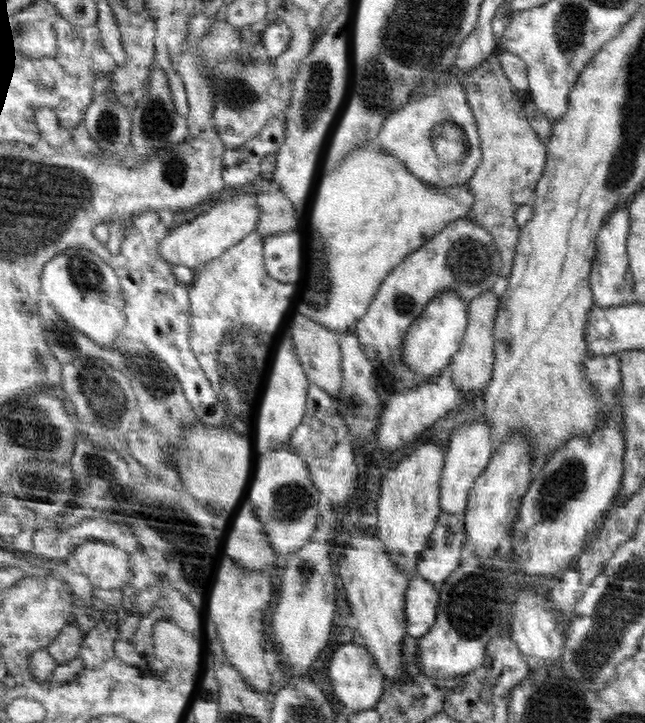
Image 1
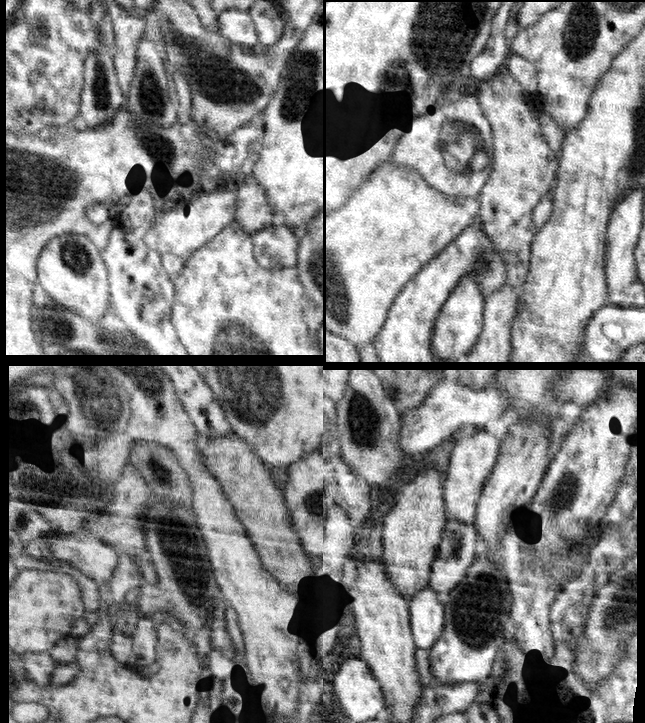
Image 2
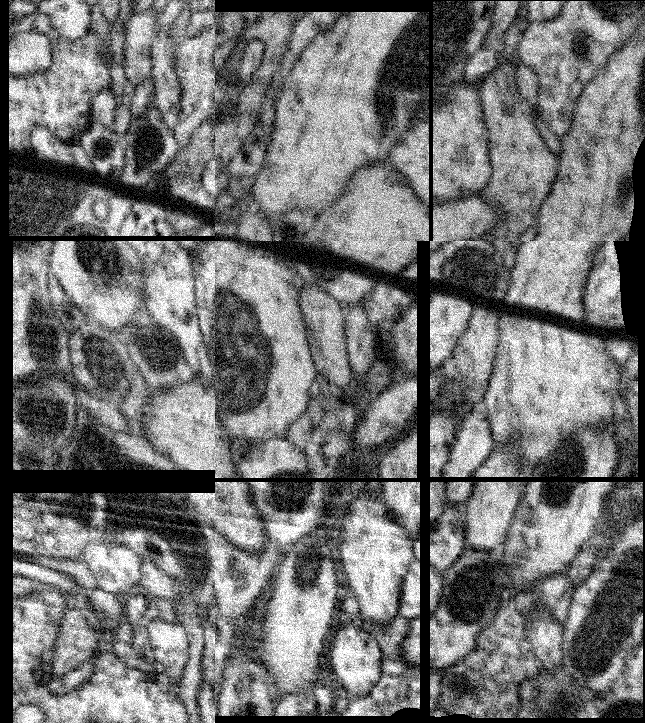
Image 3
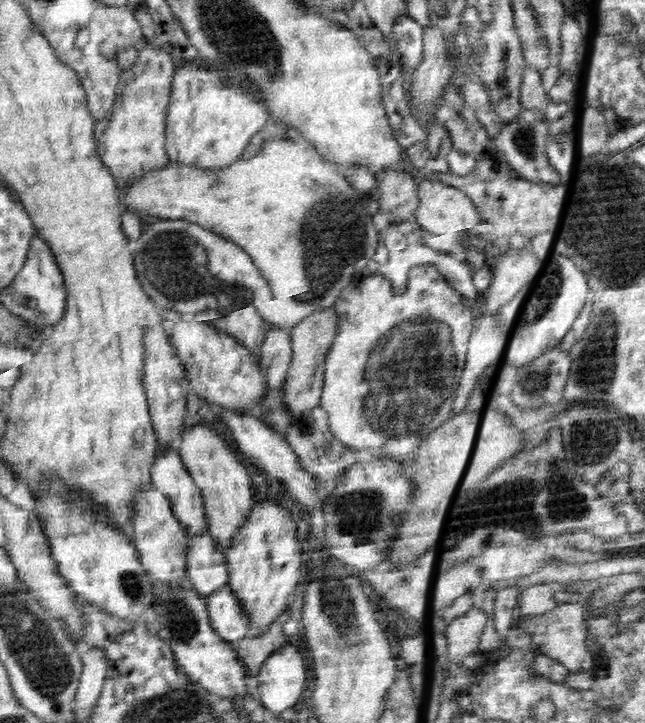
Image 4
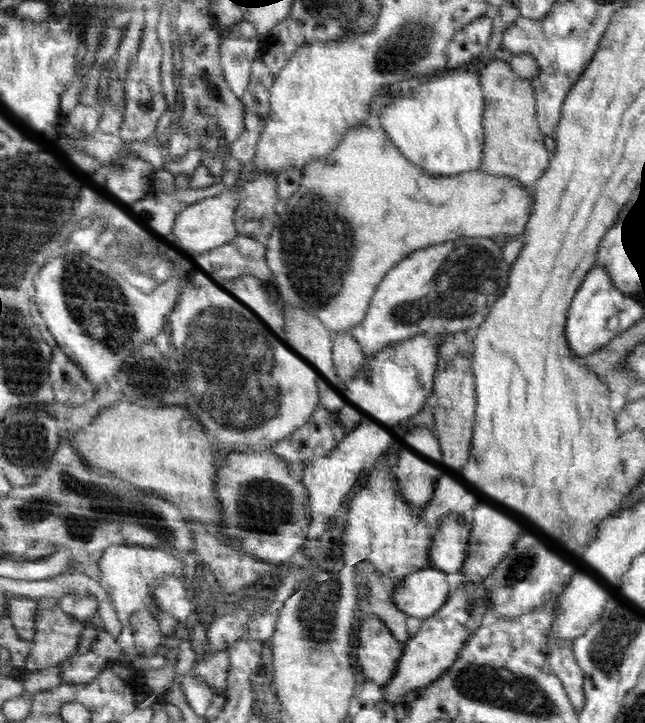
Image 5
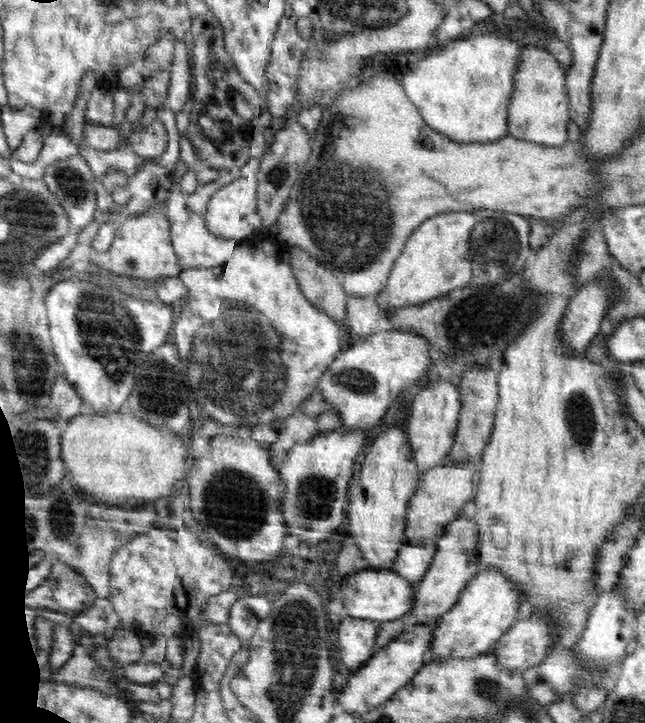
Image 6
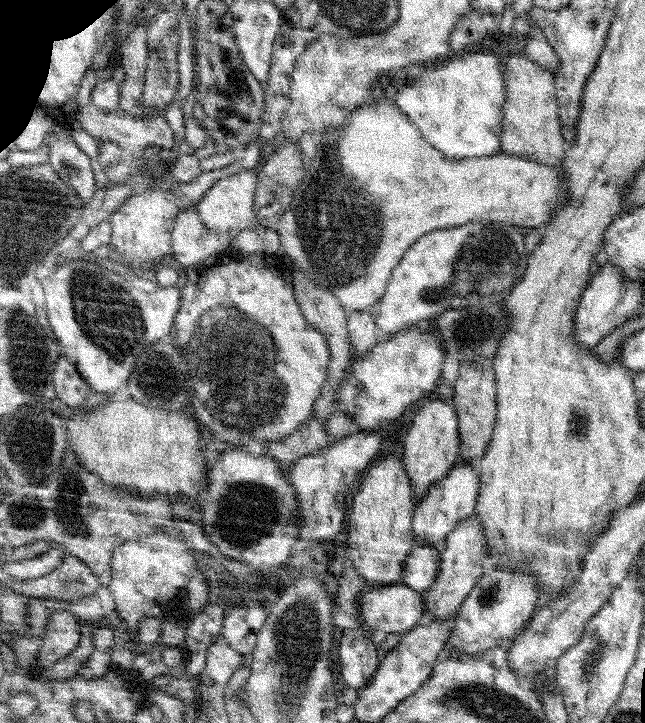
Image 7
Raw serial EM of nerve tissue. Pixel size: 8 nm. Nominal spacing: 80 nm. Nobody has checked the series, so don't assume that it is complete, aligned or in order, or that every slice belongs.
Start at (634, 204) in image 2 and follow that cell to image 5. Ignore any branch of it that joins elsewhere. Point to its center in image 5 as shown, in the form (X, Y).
(598, 312)

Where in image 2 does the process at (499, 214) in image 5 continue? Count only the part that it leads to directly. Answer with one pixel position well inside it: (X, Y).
(349, 272)

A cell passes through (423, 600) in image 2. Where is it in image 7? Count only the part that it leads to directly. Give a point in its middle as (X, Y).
(395, 609)

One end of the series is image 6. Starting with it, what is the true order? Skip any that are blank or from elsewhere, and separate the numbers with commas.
6, 7, 5, 4, 3, 1, 2

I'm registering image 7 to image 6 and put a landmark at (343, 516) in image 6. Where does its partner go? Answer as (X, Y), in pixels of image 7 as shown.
(341, 527)

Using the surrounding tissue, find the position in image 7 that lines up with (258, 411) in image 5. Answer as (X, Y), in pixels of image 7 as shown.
(262, 413)

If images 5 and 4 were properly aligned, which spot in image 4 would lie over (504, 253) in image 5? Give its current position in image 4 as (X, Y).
(136, 237)

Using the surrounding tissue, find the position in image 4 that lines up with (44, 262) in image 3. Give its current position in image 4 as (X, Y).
(596, 288)

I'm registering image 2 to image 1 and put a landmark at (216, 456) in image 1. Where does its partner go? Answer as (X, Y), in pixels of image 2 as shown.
(209, 456)

